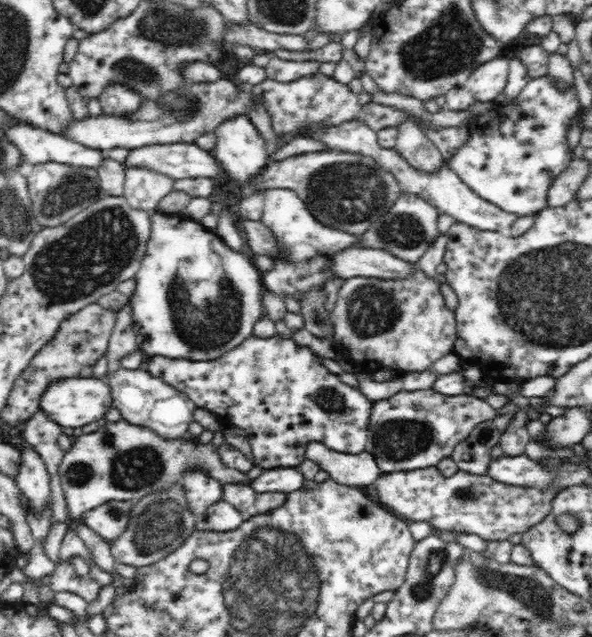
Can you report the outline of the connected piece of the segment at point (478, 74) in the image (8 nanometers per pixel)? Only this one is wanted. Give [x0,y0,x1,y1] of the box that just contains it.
[464,58,508,106]

